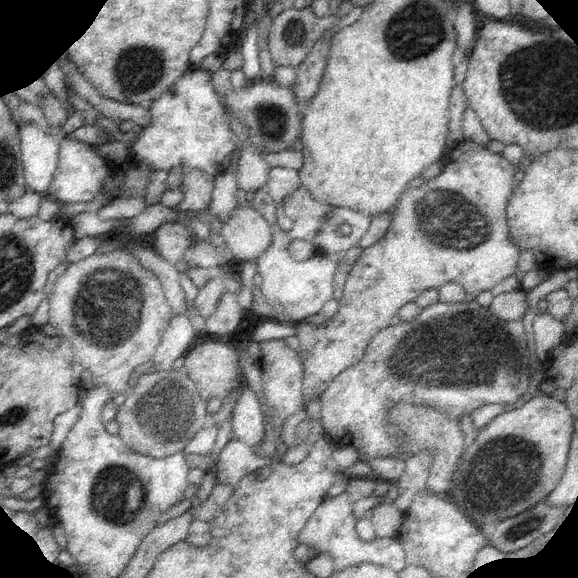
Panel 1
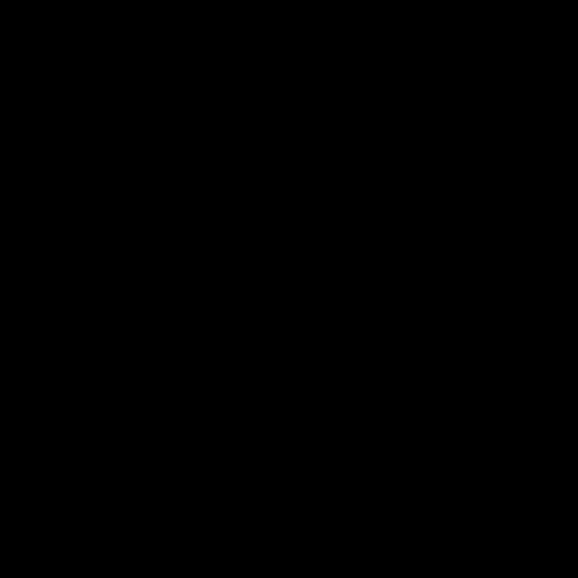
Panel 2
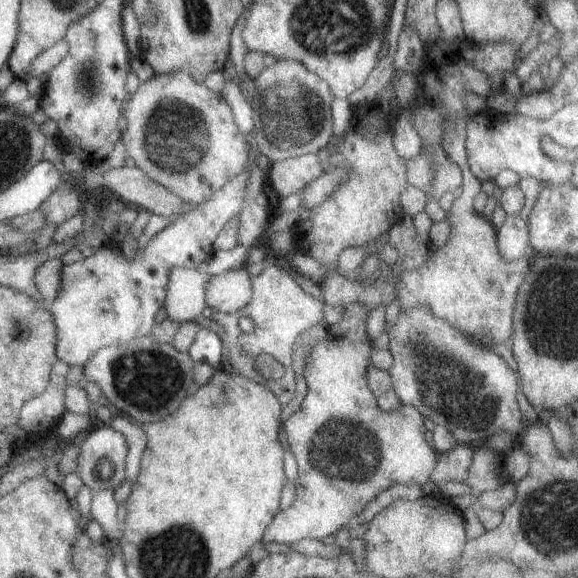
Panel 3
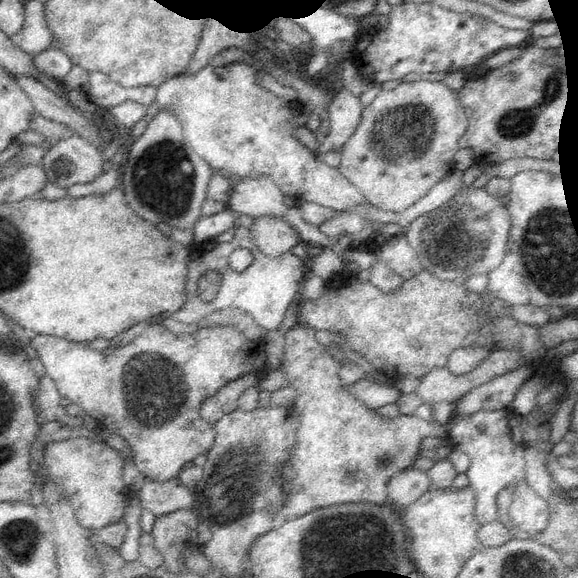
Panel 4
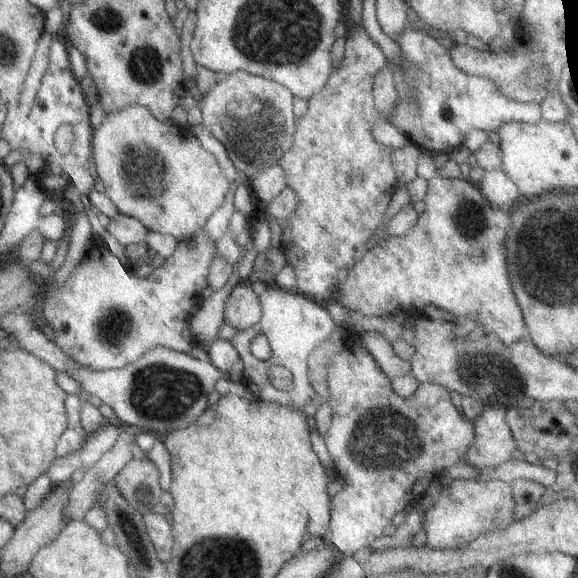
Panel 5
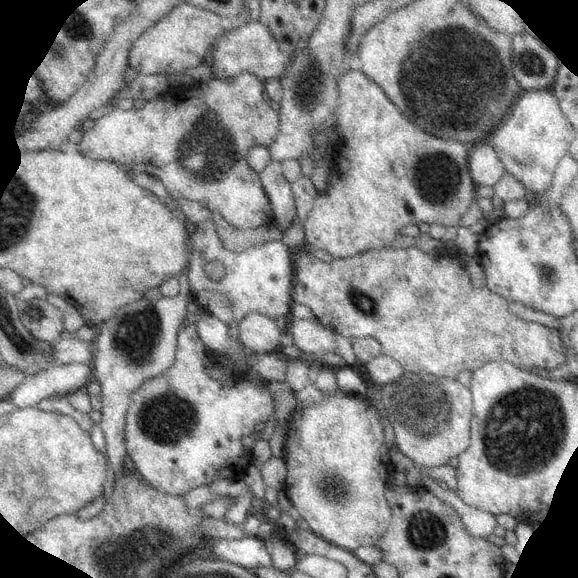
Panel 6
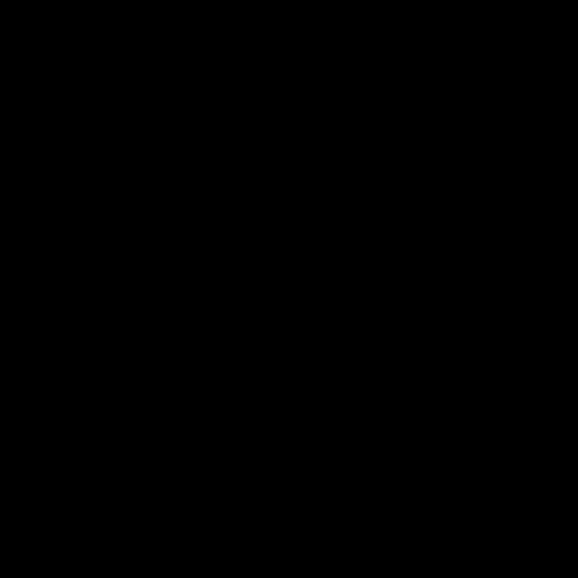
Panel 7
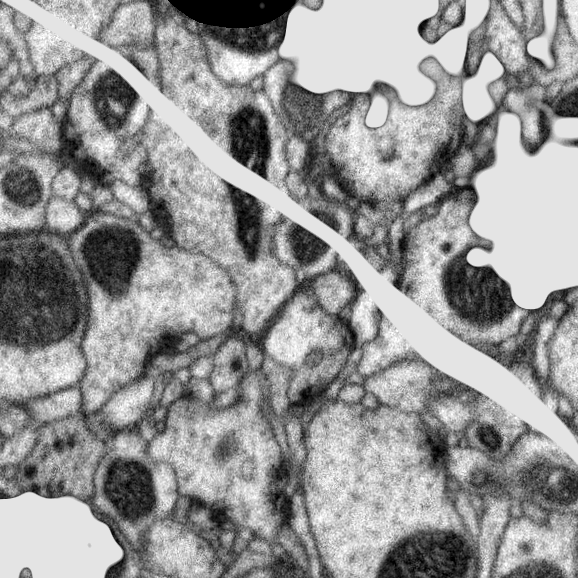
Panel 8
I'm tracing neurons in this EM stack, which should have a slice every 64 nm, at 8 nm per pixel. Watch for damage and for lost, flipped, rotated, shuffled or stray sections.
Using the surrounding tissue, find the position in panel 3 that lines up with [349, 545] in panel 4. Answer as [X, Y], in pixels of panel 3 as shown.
[551, 306]

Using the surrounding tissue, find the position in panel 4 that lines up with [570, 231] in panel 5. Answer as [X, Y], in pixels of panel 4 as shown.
[377, 558]

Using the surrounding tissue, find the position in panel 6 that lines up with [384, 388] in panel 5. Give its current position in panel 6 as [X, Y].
[250, 170]

